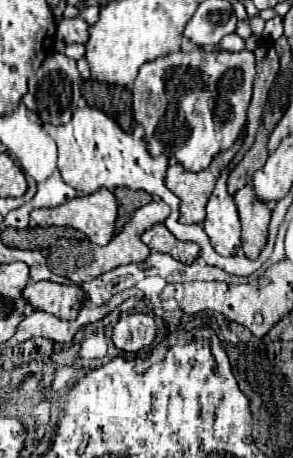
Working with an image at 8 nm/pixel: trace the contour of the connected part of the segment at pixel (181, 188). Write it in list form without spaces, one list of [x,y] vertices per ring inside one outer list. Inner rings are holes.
[[[243,126],[235,144],[229,150],[219,152],[213,158],[213,162],[201,172],[189,172],[173,156],[170,157],[165,184],[171,192],[175,192],[175,196],[181,198],[181,218],[179,220],[183,220],[183,224],[197,224],[197,222],[205,220],[205,206],[215,188],[215,182],[217,182],[221,170],[233,160],[233,156],[241,148],[245,132],[247,132],[247,126]]]

